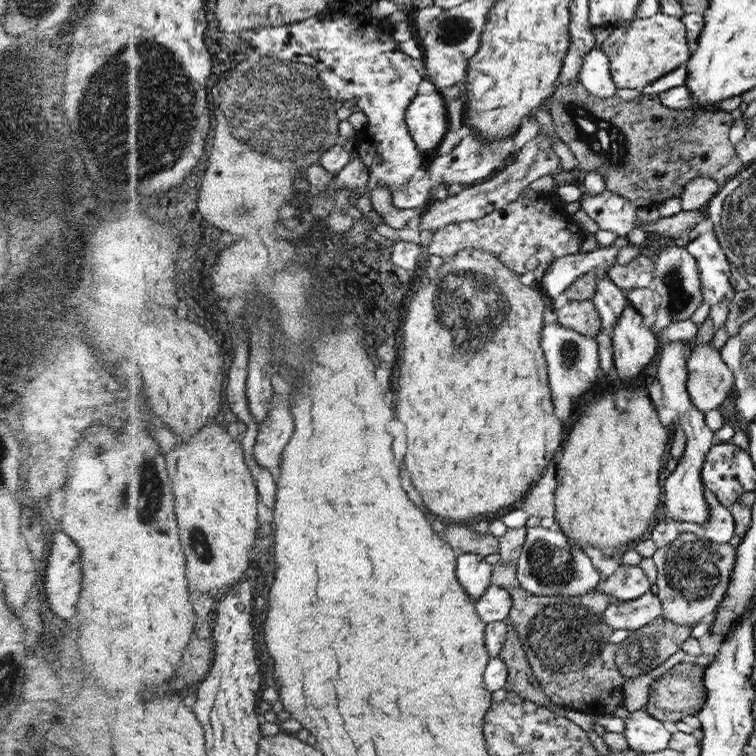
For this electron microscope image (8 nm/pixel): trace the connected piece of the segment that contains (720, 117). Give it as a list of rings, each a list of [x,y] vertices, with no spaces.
[[[580,81],[572,82],[572,84],[560,82],[560,84],[556,86],[556,96],[552,96],[552,100],[548,100],[548,103],[555,132],[562,142],[572,150],[572,154],[574,154],[576,160],[578,160],[578,169],[586,173],[598,172],[598,174],[602,174],[607,185],[606,190],[618,193],[639,207],[654,207],[662,201],[668,200],[668,198],[680,196],[686,185],[690,183],[692,179],[698,179],[700,176],[708,176],[708,178],[712,178],[714,182],[717,182],[719,186],[722,187],[726,181],[733,177],[732,174],[734,174],[734,172],[724,172],[724,170],[730,168],[730,170],[736,170],[738,173],[740,170],[745,169],[745,166],[742,166],[742,161],[738,158],[735,145],[728,139],[728,132],[734,121],[728,112],[712,111],[708,108],[702,110],[670,109],[667,108],[666,105],[663,105],[658,95],[642,95],[639,99],[632,102],[624,102],[616,94],[613,98],[604,99],[594,96],[594,93],[589,93],[583,84],[580,84]]]

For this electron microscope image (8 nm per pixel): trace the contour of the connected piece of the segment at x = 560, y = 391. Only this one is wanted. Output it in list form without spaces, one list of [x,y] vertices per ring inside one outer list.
[[[557,320],[544,328],[543,349],[550,369],[548,380],[550,380],[552,399],[569,396],[573,402],[594,384],[600,366],[596,338],[592,339],[576,332],[573,328],[566,328]]]

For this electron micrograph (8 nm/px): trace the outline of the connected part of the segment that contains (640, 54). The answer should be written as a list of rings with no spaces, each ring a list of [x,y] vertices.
[[[659,12],[650,18],[637,18],[627,28],[616,28],[601,44],[601,50],[609,58],[612,80],[618,88],[642,90],[658,78],[680,68],[690,54],[686,42],[687,30],[680,17]]]

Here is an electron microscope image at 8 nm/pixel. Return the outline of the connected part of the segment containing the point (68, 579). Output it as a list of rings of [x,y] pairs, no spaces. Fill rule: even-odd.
[[[56,529],[52,548],[42,570],[42,584],[51,610],[69,621],[77,615],[82,586],[80,548],[70,535]]]

